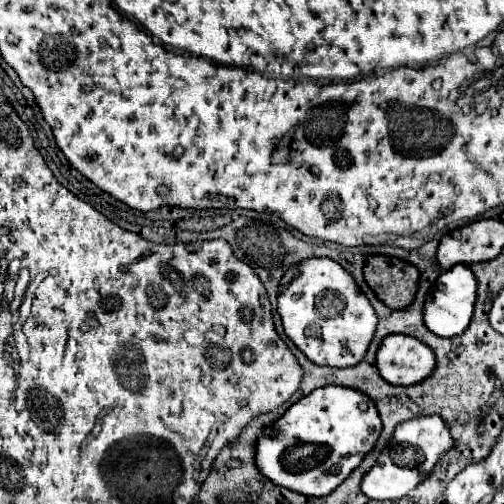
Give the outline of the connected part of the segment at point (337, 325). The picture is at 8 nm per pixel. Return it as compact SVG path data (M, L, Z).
M308 258L290 268L280 282L278 312L286 336L314 362L348 368L362 362L374 338L378 316L354 276L330 258Z

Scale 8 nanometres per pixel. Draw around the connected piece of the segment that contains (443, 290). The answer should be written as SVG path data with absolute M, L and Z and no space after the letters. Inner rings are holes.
M466 264L452 266L450 270L446 270L438 278L436 288L432 288L430 298L426 300L426 306L424 306L424 322L426 322L426 326L434 334L446 336L446 338L462 334L470 326L470 320L472 320L472 314L474 314L476 296L478 296L478 280L476 280L474 272Z

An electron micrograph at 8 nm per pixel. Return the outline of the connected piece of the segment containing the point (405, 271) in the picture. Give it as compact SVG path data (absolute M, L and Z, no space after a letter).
M368 256L364 278L386 306L392 310L406 310L416 298L420 272L400 258Z

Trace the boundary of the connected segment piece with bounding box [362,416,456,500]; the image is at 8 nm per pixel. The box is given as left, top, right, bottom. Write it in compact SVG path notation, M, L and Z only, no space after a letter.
M422 416L404 422L394 432L390 446L378 456L374 468L366 474L362 482L362 492L372 500L398 500L404 498L410 490L418 488L440 462L440 458L456 446L456 440L450 432L450 426L440 416Z

